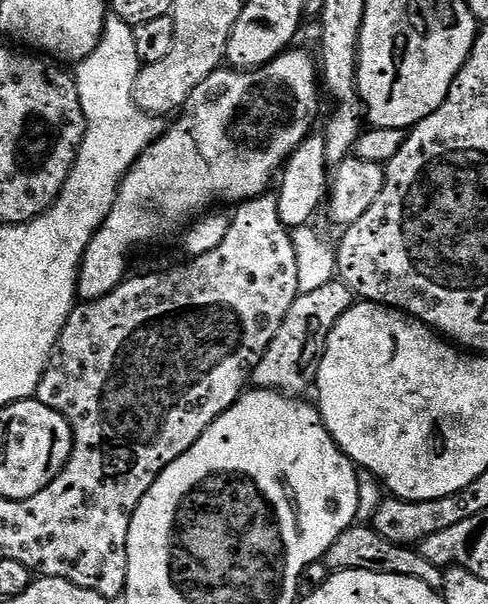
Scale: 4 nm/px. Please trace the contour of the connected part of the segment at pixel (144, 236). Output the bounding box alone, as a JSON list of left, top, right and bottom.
[78,49,322,301]

